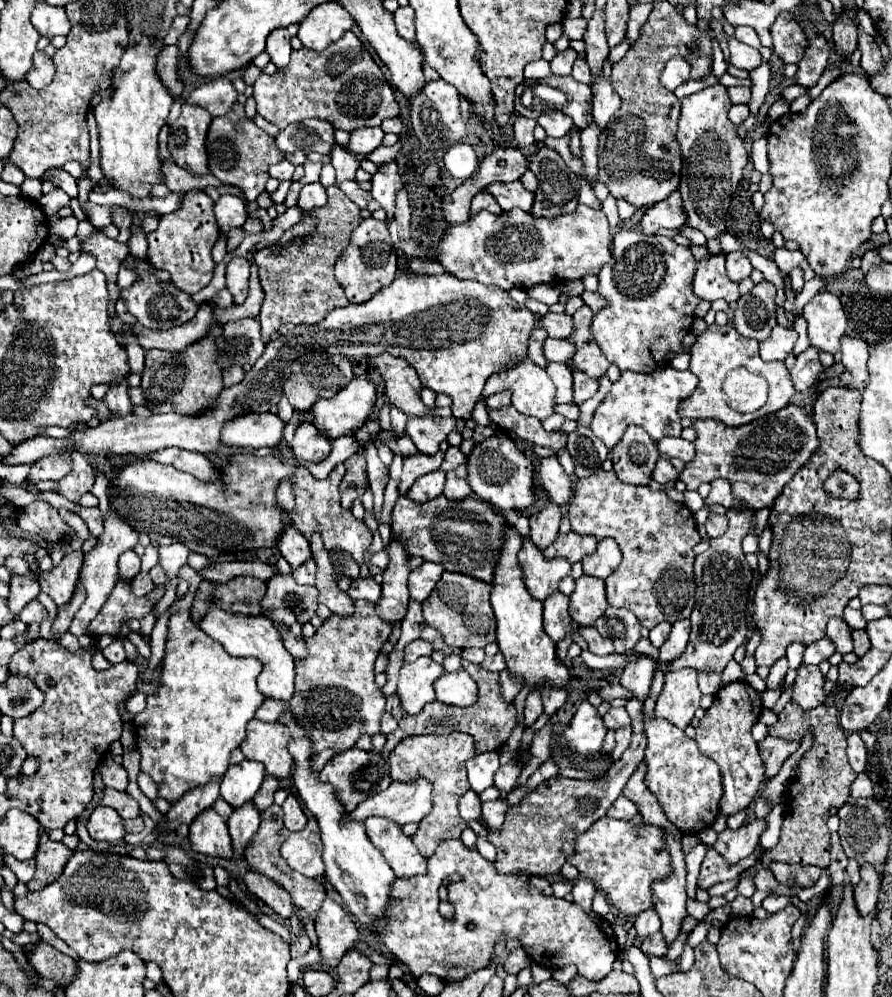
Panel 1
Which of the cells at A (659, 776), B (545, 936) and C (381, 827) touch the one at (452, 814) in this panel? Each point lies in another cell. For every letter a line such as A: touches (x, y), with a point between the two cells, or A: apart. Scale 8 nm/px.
A: apart
B: touches (441, 842)
C: touches (418, 849)

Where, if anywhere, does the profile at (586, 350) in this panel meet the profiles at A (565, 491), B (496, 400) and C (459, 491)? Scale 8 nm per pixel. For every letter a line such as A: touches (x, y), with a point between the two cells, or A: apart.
A: apart
B: apart
C: apart

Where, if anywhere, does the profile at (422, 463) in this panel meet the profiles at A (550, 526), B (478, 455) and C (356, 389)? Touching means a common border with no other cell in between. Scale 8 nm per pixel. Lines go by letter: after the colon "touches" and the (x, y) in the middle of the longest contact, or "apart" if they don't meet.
A: apart
B: apart
C: apart

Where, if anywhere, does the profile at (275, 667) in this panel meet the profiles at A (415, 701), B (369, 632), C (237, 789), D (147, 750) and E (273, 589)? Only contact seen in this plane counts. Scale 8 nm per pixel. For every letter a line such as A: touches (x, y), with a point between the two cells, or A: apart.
A: apart
B: touches (293, 686)
C: apart
D: touches (236, 655)
E: touches (273, 622)

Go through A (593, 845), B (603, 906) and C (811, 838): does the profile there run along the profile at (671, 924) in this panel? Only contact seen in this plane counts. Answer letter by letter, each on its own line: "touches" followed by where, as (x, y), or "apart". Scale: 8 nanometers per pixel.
A: touches (668, 875)
B: apart
C: apart

